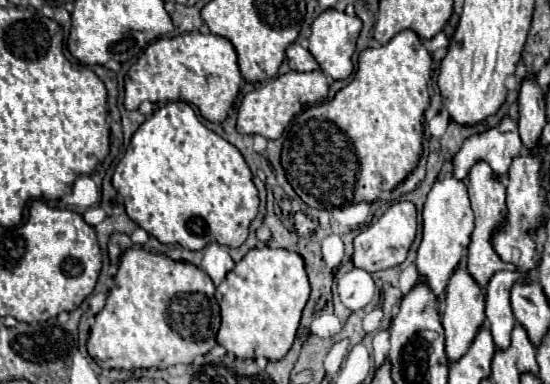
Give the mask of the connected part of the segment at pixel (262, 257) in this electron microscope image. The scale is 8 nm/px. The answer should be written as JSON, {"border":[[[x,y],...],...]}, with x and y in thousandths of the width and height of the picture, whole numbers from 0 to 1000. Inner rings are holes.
{"border":[[[487,641],[455,651],[393,747],[389,773],[400,797],[400,823],[404,823],[404,844],[396,859],[396,896],[404,896],[415,917],[422,917],[433,932],[484,927],[487,938],[513,938],[535,891],[560,771],[564,771],[564,740],[545,661],[513,646],[495,651]]]}

